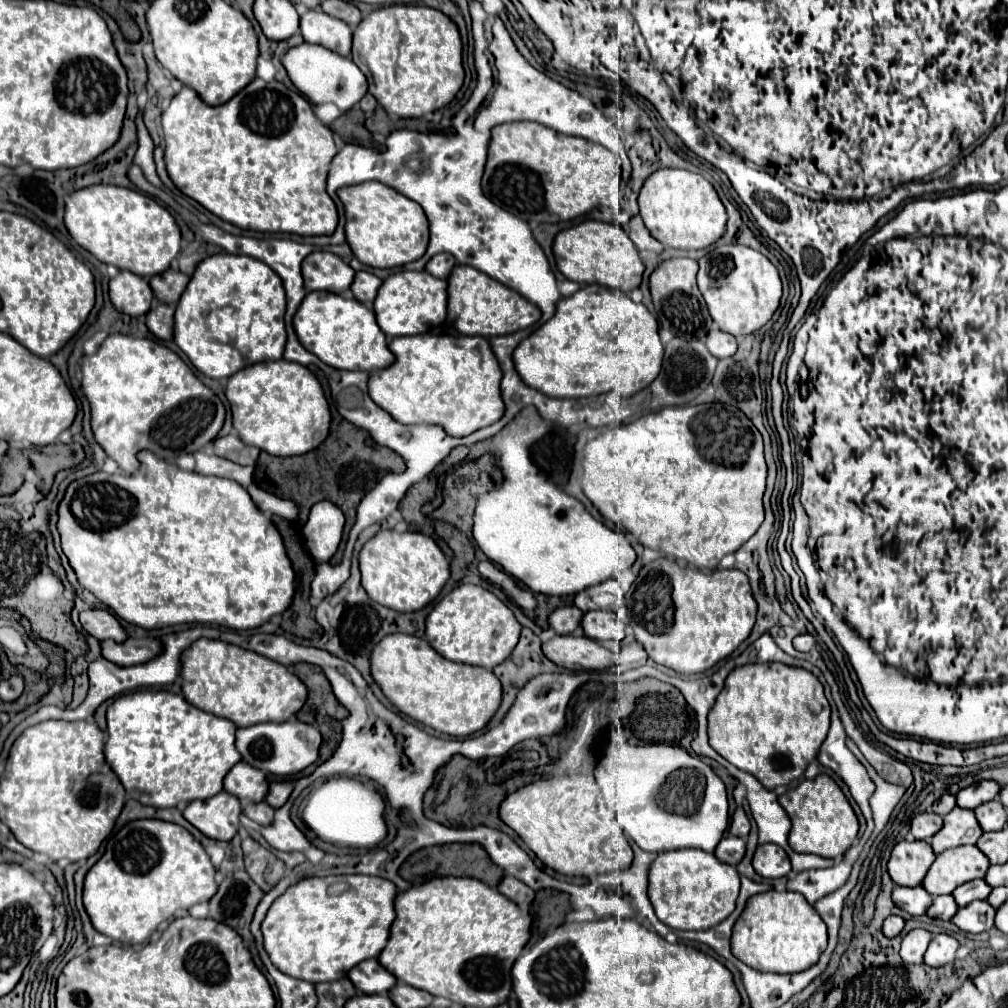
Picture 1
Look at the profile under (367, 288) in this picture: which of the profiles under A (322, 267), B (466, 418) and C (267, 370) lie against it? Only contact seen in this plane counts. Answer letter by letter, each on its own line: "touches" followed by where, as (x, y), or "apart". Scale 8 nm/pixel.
A: touches (351, 282)
B: apart
C: apart

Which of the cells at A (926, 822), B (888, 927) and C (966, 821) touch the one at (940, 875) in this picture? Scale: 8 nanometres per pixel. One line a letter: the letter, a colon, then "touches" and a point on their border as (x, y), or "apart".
A: apart
B: apart
C: touches (956, 847)

